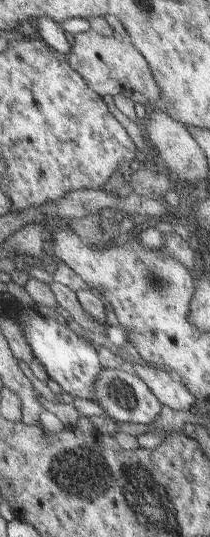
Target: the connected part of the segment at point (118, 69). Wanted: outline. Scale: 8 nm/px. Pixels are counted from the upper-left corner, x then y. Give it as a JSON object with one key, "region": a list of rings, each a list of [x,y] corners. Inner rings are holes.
{"region":[[[91,27],[88,31],[76,32],[73,36],[75,44],[71,47],[71,53],[66,55],[68,63],[83,75],[83,79],[85,79],[85,81],[91,85],[91,88],[95,89],[99,95],[118,95],[123,92],[121,85],[125,85],[129,93],[139,91],[150,101],[159,103],[161,95],[163,95],[163,89],[157,85],[157,77],[153,75],[153,69],[151,69],[147,57],[127,38],[121,41],[121,39],[117,39],[117,37],[107,37]],[[113,77],[117,77],[121,83],[113,79]]]}

